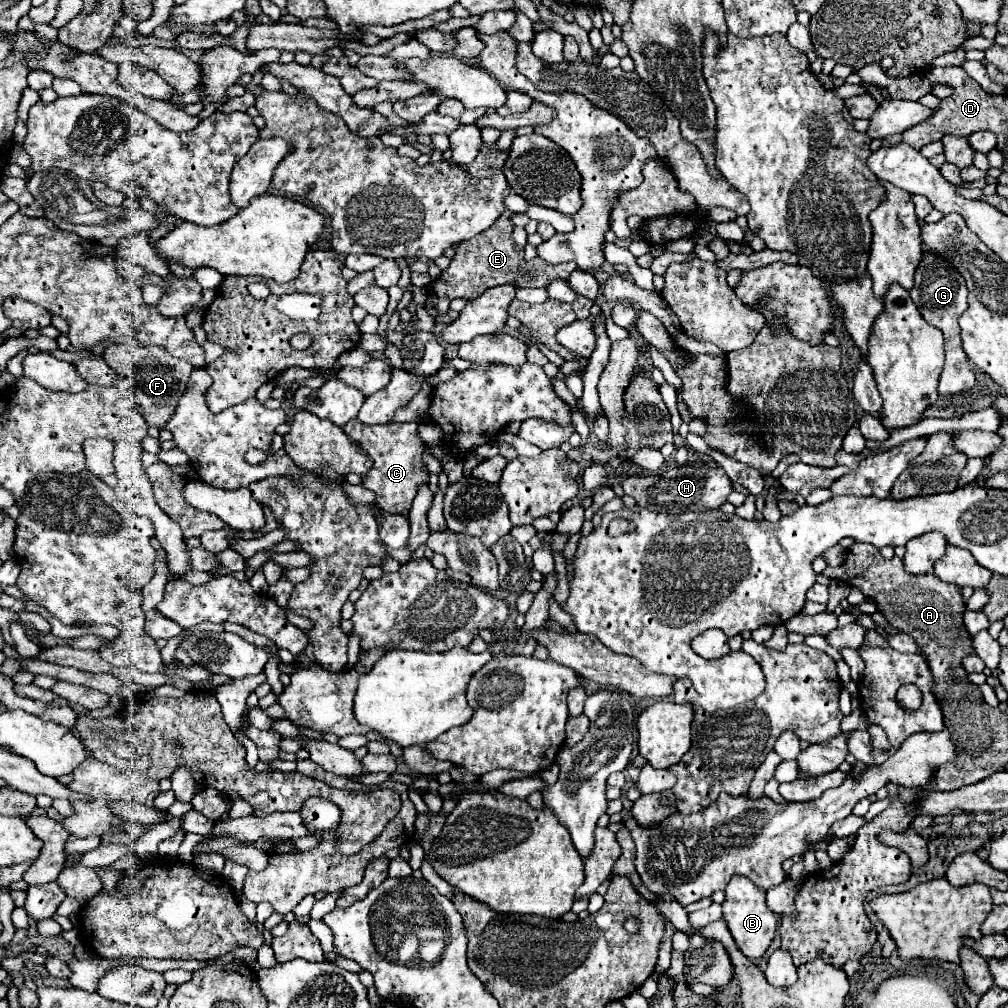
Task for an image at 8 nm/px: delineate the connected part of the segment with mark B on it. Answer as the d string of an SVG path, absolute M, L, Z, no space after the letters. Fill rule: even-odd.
M732 876L724 894L726 894L726 900L722 904L724 920L730 928L730 934L736 940L740 952L750 960L762 958L776 932L776 916L766 904L766 892L760 886L756 886L752 880L748 880L746 876Z

